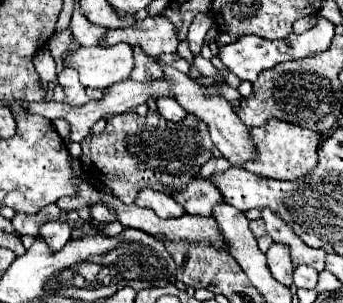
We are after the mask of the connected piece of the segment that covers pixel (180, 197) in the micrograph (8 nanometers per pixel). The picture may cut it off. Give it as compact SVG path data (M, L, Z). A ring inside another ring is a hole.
M195 177L193 181L189 181L189 185L185 189L173 191L171 197L185 209L185 213L205 215L205 217L211 215L213 205L223 203L219 189L201 177Z

